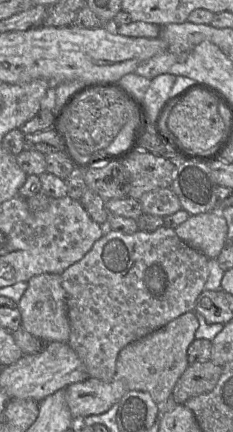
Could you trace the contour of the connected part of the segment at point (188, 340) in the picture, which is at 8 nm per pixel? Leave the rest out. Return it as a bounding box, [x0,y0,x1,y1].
[115,312,199,404]

